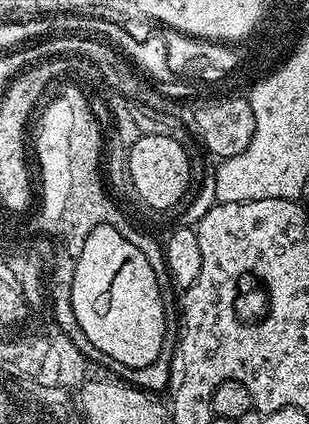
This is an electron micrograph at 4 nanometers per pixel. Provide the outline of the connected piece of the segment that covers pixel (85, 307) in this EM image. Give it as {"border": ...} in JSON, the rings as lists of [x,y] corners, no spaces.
{"border":[[[99,223],[86,237],[86,241],[82,245],[82,253],[75,256],[75,266],[71,268],[70,274],[72,274],[70,296],[74,316],[78,319],[78,324],[82,327],[83,332],[86,333],[86,336],[98,349],[102,350],[103,353],[106,353],[114,361],[118,361],[127,367],[145,367],[153,363],[155,359],[161,358],[163,351],[160,350],[164,347],[166,324],[164,322],[164,306],[162,305],[162,297],[160,296],[160,283],[154,281],[154,269],[150,269],[150,261],[146,261],[146,256],[140,252],[138,245],[130,245],[130,241],[126,241],[126,237],[122,237],[122,233],[118,233],[118,229],[114,229],[105,223]]]}

